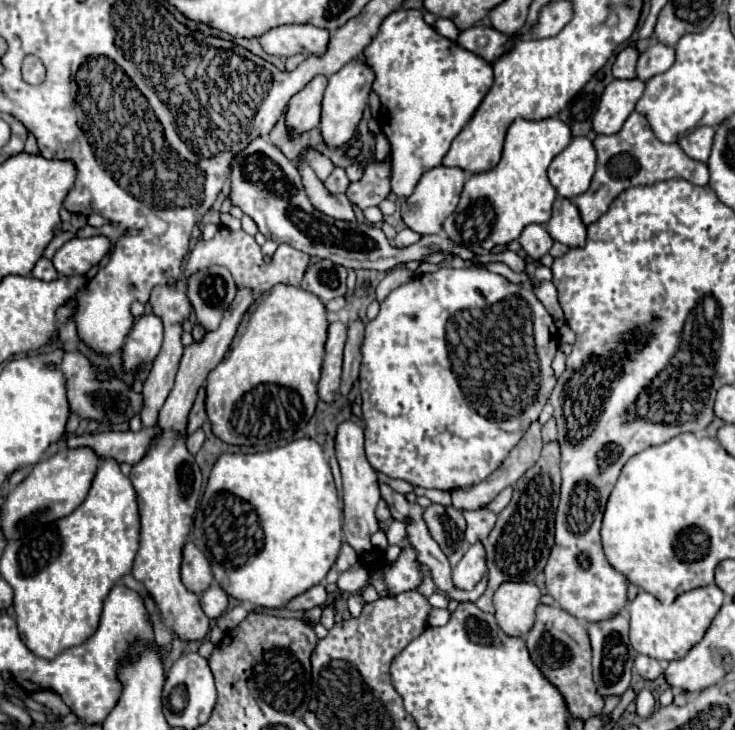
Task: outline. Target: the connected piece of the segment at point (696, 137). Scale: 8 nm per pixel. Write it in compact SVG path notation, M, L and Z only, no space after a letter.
M700 126L700 128L692 130L690 134L686 134L678 144L690 158L706 162L710 156L712 138L714 138L714 128L712 126Z

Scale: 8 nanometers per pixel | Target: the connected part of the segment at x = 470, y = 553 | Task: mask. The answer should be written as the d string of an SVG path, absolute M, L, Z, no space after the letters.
M480 542L472 544L458 566L452 570L452 582L460 590L472 590L478 580L486 574L486 552Z

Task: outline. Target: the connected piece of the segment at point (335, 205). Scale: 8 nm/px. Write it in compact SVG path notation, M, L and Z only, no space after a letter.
M302 160L302 166L298 168L302 174L302 182L304 182L304 190L312 202L312 206L316 210L320 210L326 216L332 216L336 220L348 220L348 222L356 222L354 216L354 208L350 204L350 200L346 198L346 194L330 194L326 192L324 184L316 178L316 174L312 172L312 168L308 166L306 160Z

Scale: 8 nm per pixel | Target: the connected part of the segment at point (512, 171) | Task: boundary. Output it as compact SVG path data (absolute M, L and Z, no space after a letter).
M556 116L540 122L516 118L508 128L498 166L490 172L470 176L470 180L464 184L458 210L442 224L448 238L462 246L492 250L494 246L504 246L516 240L528 224L546 224L556 200L556 190L548 182L546 170L552 158L558 156L570 144L570 140L570 128Z

